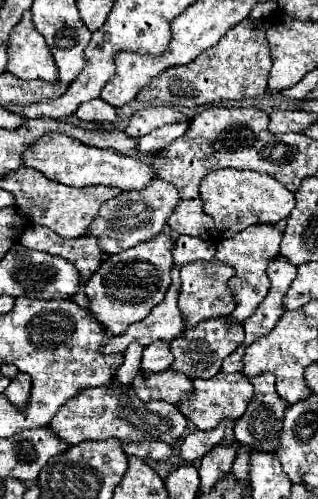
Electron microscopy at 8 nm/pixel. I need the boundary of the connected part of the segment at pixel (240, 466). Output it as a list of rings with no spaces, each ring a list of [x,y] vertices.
[[[238,447],[238,457],[232,471],[240,483],[248,483],[248,451],[244,447]]]

